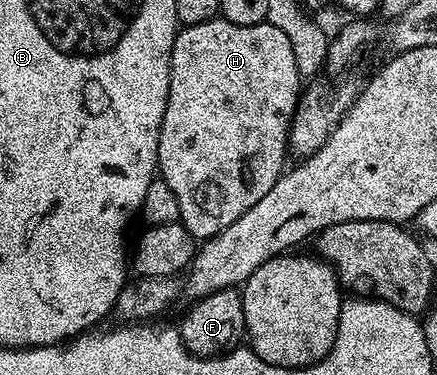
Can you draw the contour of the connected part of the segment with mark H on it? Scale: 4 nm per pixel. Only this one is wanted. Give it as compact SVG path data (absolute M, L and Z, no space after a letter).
M222 19L197 23L196 25L184 25L175 34L173 51L171 52L171 78L169 79L169 99L165 103L165 115L161 123L159 132L159 164L157 166L158 176L173 190L173 195L177 195L177 204L181 206L179 221L191 232L196 239L206 239L215 237L233 219L245 215L257 199L263 198L269 187L277 183L277 179L284 172L285 164L283 160L289 157L289 146L287 143L287 132L291 130L291 120L295 114L295 109L299 105L301 96L301 76L298 73L296 60L293 57L288 36L284 31L279 30L271 24L258 25L238 25L229 23Z

